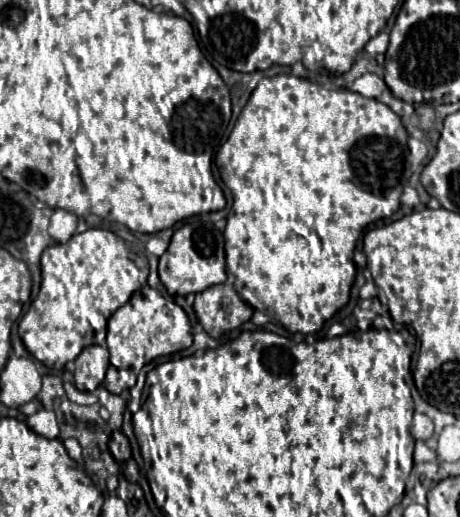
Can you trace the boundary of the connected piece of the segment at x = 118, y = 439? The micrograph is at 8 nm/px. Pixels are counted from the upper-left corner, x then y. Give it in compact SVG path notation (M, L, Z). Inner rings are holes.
M116 430L111 434L108 447L114 459L119 463L131 458L129 441L121 430Z

